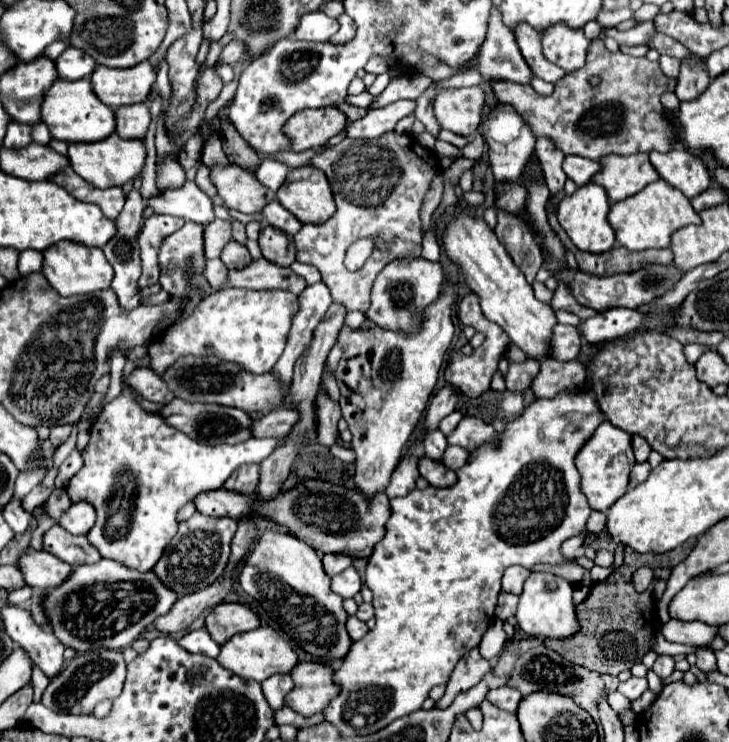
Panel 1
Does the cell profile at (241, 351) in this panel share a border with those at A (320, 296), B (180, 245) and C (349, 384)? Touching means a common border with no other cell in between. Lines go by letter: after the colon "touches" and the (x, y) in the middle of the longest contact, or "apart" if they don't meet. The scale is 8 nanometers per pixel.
A: touches (288, 334)
B: touches (193, 309)
C: apart

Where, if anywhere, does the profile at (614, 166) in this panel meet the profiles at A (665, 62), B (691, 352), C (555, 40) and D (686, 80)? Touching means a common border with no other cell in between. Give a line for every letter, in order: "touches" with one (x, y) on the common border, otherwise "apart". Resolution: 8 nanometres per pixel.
A: apart
B: apart
C: apart
D: apart

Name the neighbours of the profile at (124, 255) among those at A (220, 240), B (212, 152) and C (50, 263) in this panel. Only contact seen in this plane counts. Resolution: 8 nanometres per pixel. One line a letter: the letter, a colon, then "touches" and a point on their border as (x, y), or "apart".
A: apart
B: apart
C: touches (110, 265)

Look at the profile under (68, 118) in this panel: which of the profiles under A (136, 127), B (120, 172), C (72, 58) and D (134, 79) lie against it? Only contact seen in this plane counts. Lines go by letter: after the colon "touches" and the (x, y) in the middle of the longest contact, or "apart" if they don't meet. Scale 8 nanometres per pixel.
A: touches (115, 121)
B: touches (92, 141)
C: touches (73, 80)
D: touches (98, 96)

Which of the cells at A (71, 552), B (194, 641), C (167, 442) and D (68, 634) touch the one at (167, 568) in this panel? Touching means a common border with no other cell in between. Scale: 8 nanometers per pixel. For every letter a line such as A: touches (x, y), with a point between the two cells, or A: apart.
A: apart
B: apart
C: touches (165, 547)
D: touches (164, 584)

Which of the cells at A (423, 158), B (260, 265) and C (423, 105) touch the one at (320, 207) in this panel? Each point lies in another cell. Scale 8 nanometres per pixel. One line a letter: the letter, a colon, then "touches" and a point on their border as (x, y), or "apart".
A: touches (332, 195)
B: apart
C: apart

